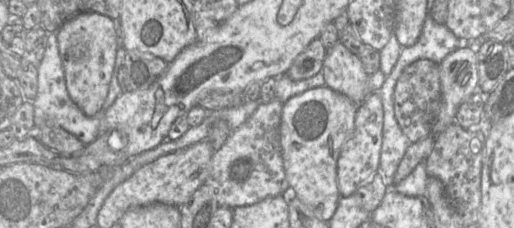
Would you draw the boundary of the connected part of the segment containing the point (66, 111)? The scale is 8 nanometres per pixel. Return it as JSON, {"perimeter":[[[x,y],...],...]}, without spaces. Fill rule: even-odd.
{"perimeter":[[[48,32],[45,53],[38,66],[38,91],[35,99],[31,101],[34,105],[34,126],[43,127],[46,121],[53,121],[75,135],[84,145],[93,142],[99,136],[100,122],[107,110],[118,96],[124,92],[118,82],[118,72],[121,66],[124,65],[125,55],[126,49],[119,47],[116,53],[114,70],[106,100],[102,108],[95,115],[87,116],[71,99],[68,93],[64,68],[59,52],[57,32]]]}

